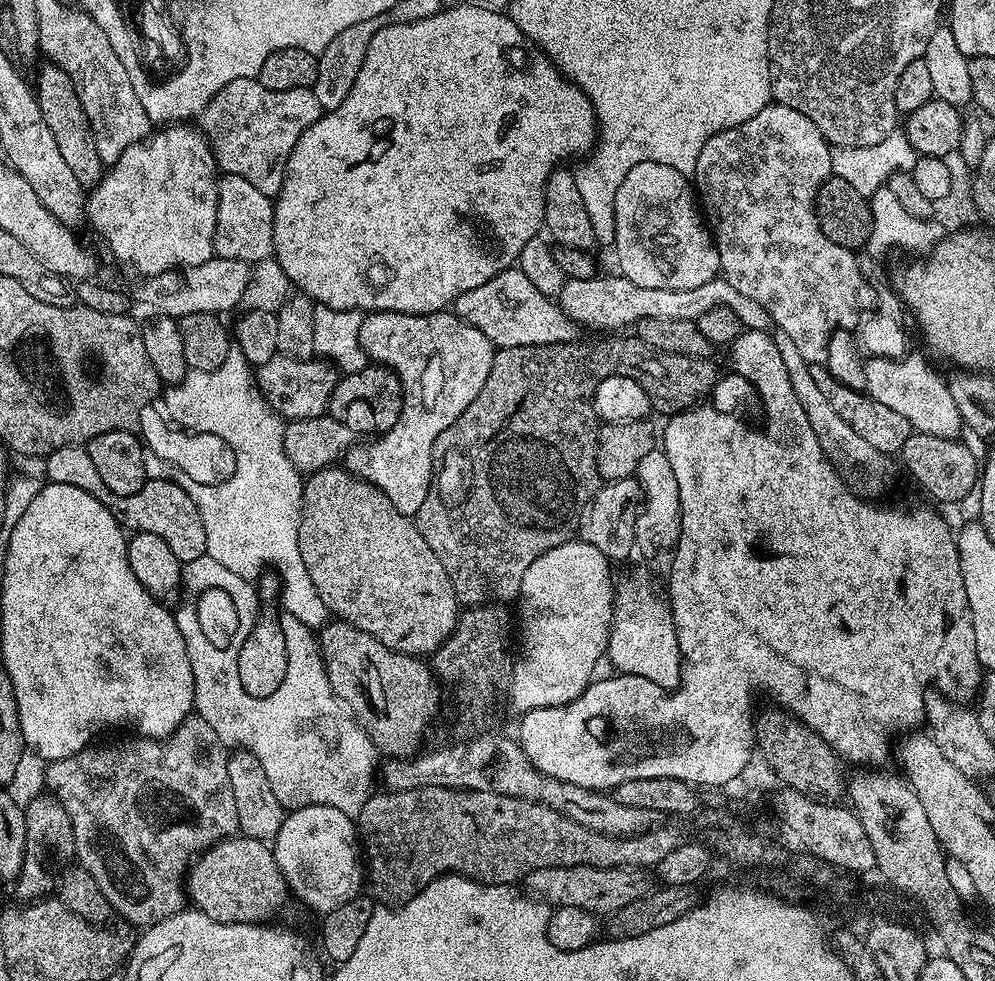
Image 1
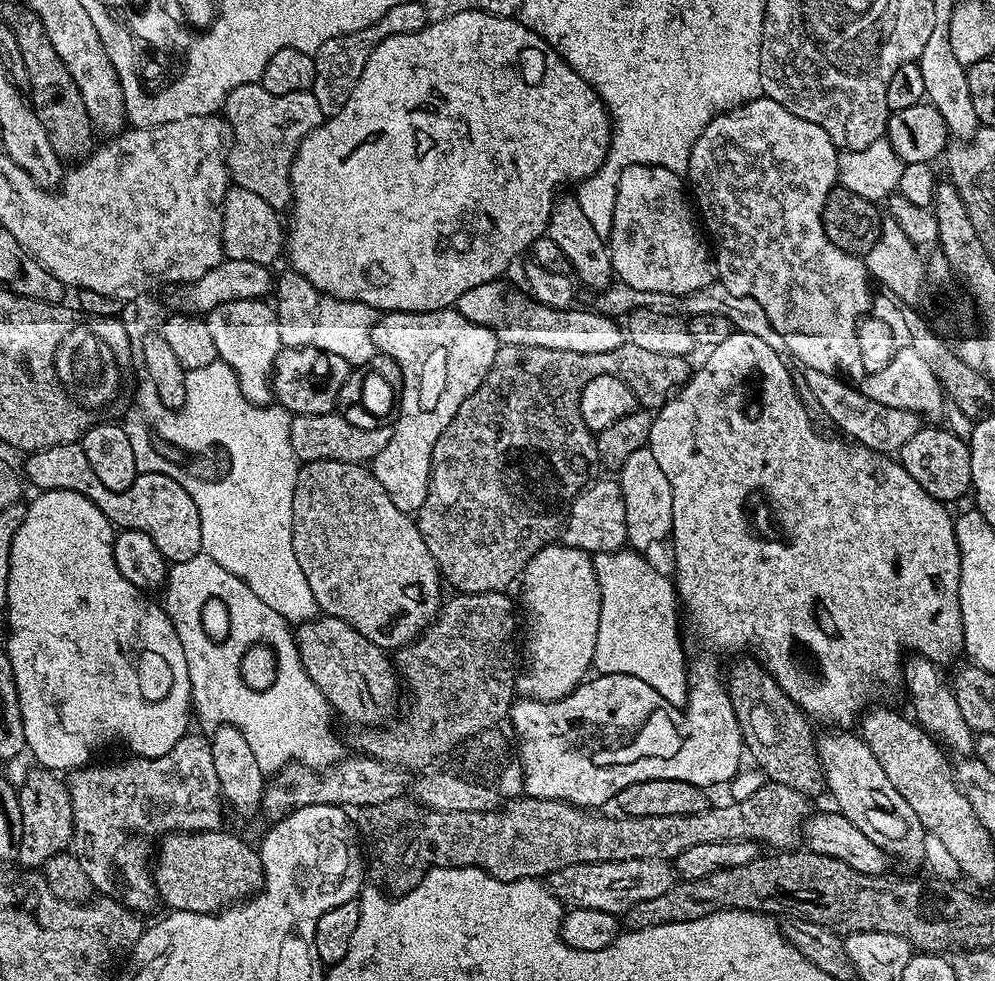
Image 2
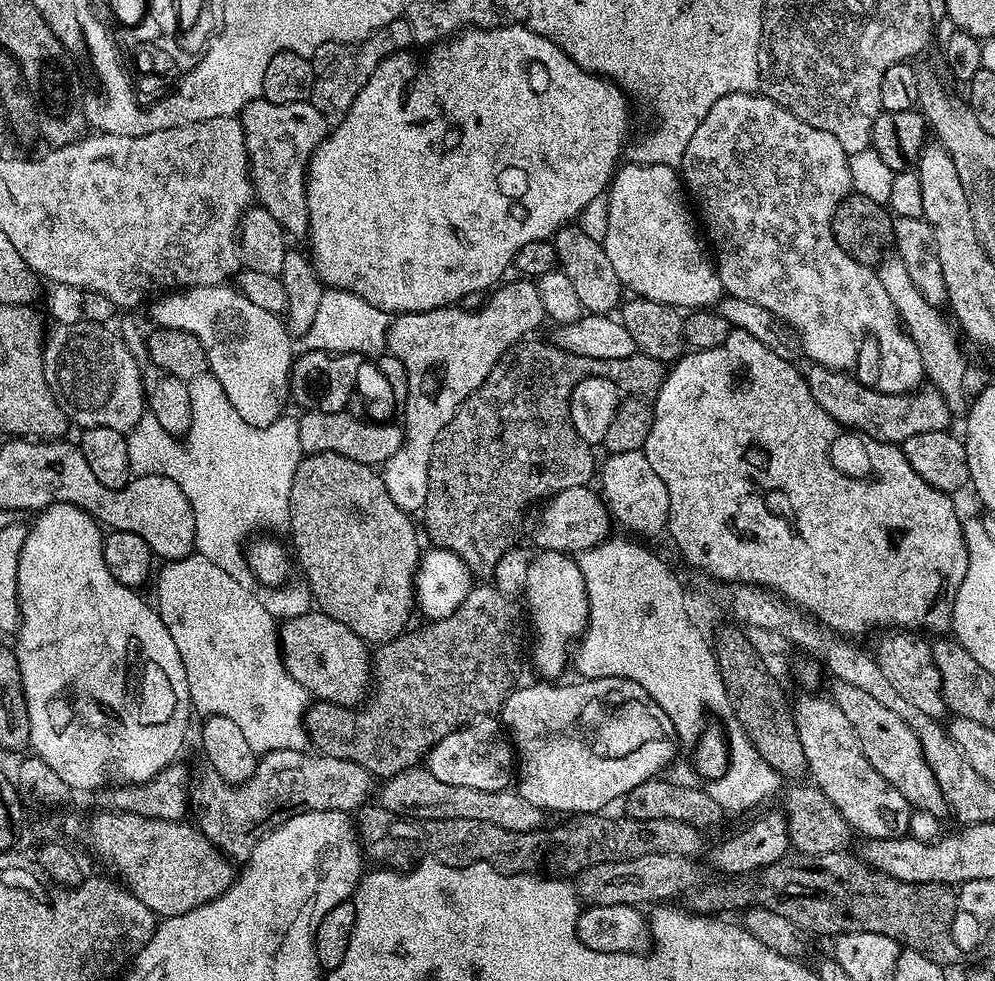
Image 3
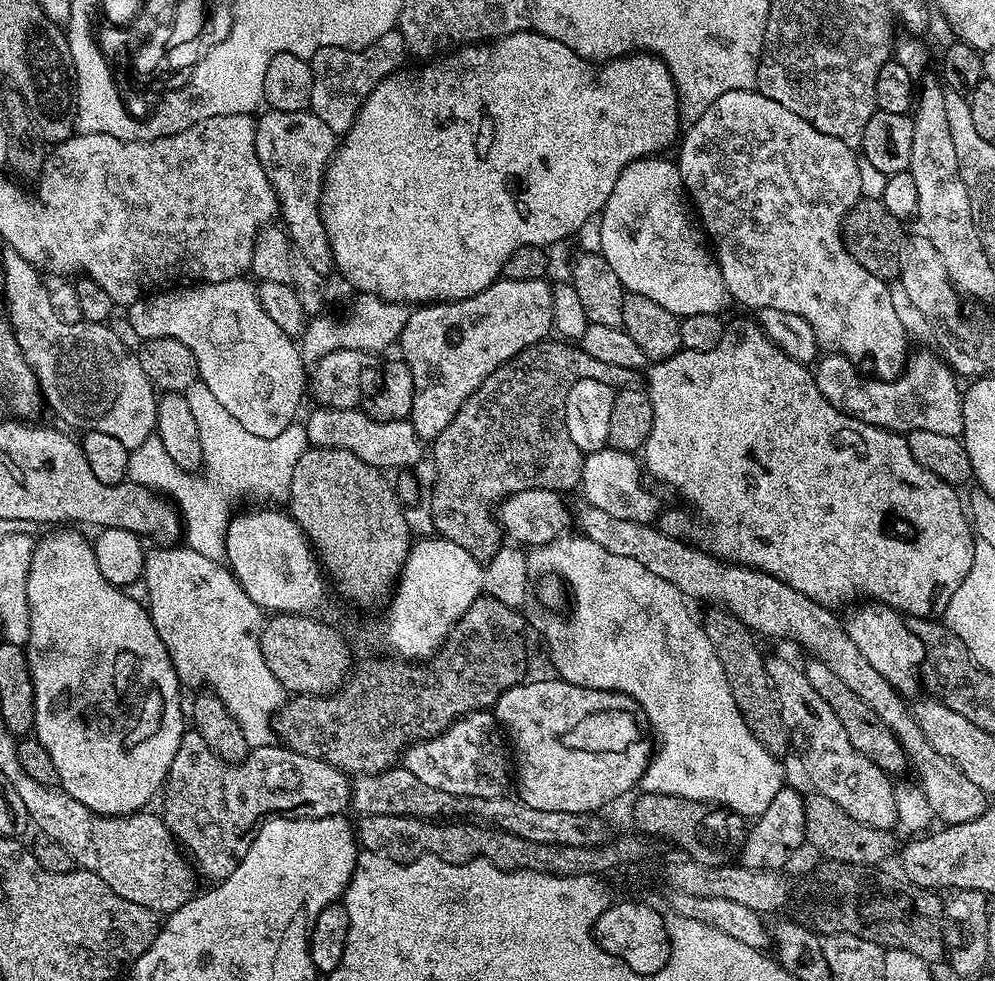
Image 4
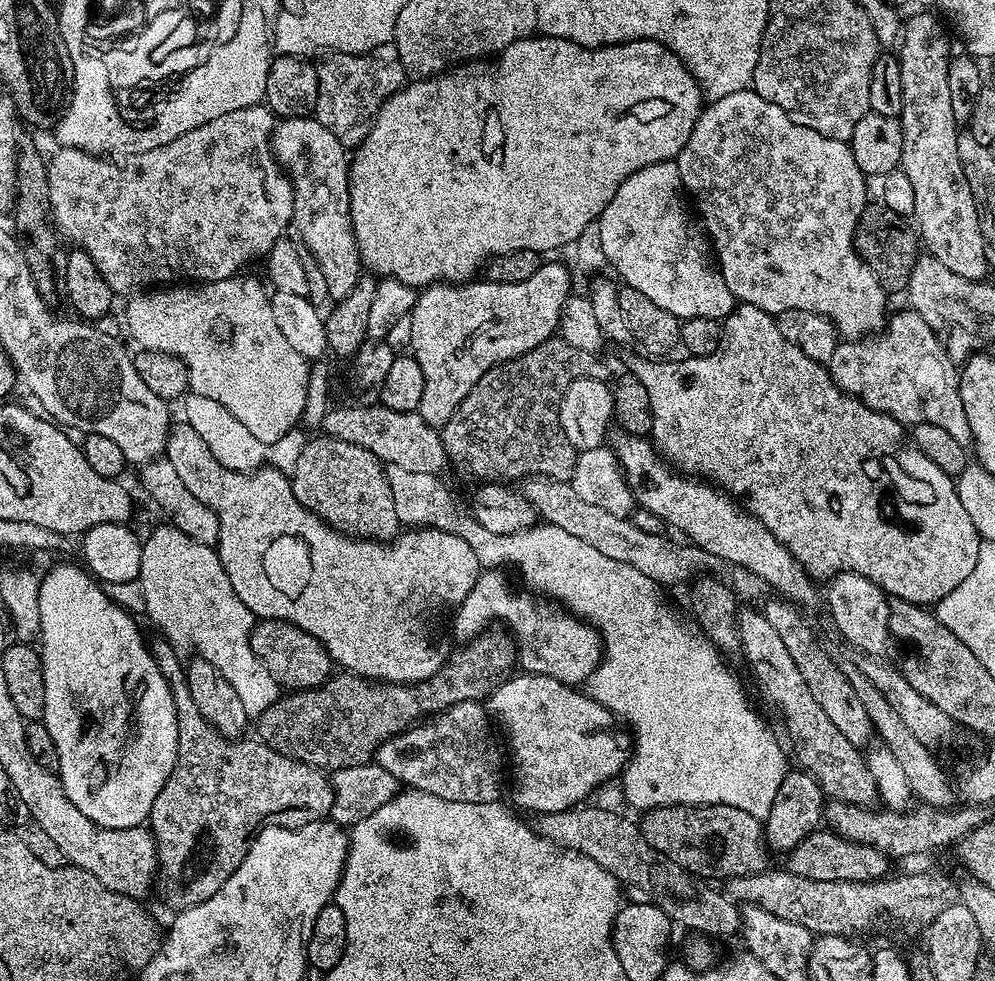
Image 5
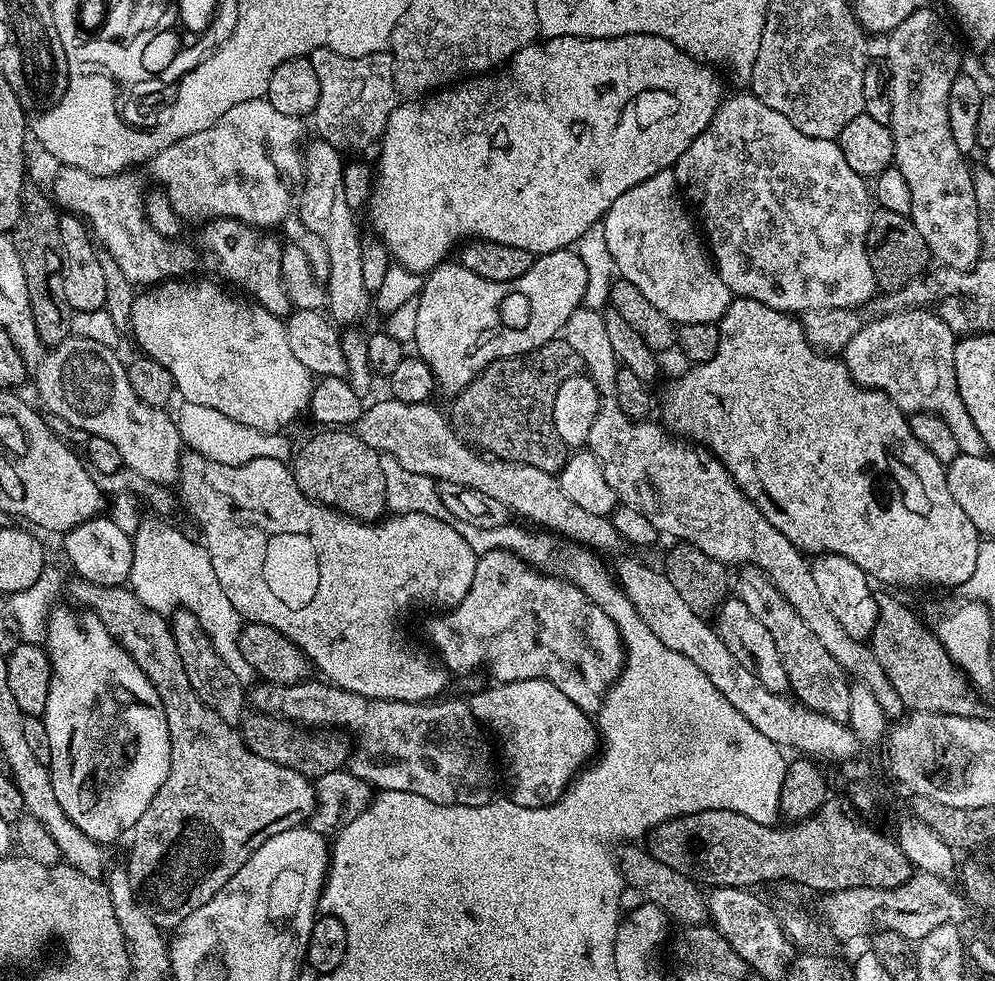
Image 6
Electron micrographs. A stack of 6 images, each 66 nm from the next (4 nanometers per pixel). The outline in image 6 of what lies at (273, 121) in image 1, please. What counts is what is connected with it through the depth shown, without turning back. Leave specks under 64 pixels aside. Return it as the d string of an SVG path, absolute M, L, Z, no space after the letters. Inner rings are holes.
M319 138L307 141L304 153L304 193L298 201L298 214L302 222L306 222L309 230L314 230L318 238L322 238L322 246L326 246L326 254L330 258L330 274L326 281L328 303L326 312L337 325L352 326L370 312L370 293L365 279L362 278L362 256L365 243L360 240L360 228L356 225L357 214L347 201L343 189L345 161L342 154L334 146Z

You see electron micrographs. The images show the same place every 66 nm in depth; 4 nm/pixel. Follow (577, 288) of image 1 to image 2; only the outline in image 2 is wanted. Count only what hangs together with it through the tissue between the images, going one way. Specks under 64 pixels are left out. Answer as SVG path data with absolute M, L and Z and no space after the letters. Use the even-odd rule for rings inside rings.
M616 282L603 289L597 296L600 297L597 298L594 308L603 316L624 318L629 312L639 308L649 308L652 312L671 312L681 318L697 316L698 314L722 314L722 318L726 318L726 322L730 322L735 331L754 334L754 338L762 338L762 342L766 342L766 346L770 346L770 350L784 354L790 348L788 340L782 338L782 334L778 334L778 330L774 330L774 326L770 326L770 318L766 318L766 310L762 310L762 306L758 306L758 302L754 302L754 298L733 294L731 290L726 290L724 284L719 282L707 284L702 290L691 292L685 296L634 290L630 286Z

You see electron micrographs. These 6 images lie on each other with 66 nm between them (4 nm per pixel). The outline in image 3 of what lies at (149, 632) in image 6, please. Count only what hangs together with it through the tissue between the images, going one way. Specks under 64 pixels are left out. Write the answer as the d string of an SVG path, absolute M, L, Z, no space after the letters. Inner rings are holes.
M274 750L273 752L263 753L259 757L258 763L256 765L256 773L252 775L245 784L227 784L223 778L216 772L211 770L205 770L200 777L195 777L194 780L194 795L191 797L190 804L194 809L194 816L196 812L196 820L194 819L195 827L199 829L201 834L205 838L211 840L221 852L227 854L229 857L237 858L247 858L248 855L254 850L254 846L258 841L263 838L270 829L276 828L283 820L290 819L291 816L297 816L298 814L306 814L307 812L321 812L322 810L334 810L335 812L347 812L349 814L355 813L357 809L361 807L369 798L368 795L373 795L374 786L372 790L372 783L374 783L374 777L371 772L367 772L362 766L358 766L354 762L346 762L342 758L334 758L333 756L325 756L323 754L315 754L316 756L311 756L311 751L305 750L299 752L298 750ZM213 796L216 799L216 808L212 804L207 804L206 801Z

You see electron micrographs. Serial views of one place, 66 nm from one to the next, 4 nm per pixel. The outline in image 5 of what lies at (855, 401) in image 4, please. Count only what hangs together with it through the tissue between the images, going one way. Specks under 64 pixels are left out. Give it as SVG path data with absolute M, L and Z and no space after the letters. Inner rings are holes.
M893 311L879 334L837 342L826 365L832 383L844 395L853 396L867 408L886 414L902 425L942 426L942 430L950 430L962 447L971 449L970 421L966 419L966 406L960 393L958 366L945 350L943 340L926 326L926 321L916 312L903 311Z

